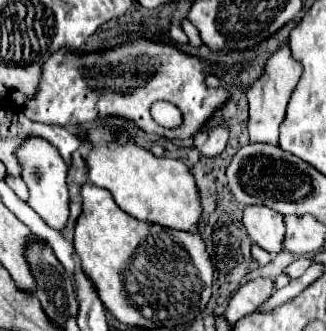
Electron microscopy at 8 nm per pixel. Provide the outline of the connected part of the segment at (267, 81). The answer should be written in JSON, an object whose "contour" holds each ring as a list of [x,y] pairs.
{"contour":[[[284,45],[280,51],[276,51],[266,65],[264,75],[252,85],[252,87],[244,88],[240,82],[233,78],[233,85],[238,89],[242,89],[248,95],[248,103],[250,103],[250,119],[248,119],[248,133],[250,133],[250,141],[252,143],[264,143],[264,145],[278,145],[278,127],[284,121],[284,113],[286,113],[286,105],[290,101],[292,89],[296,87],[300,77],[300,65],[292,59],[290,47]]]}

